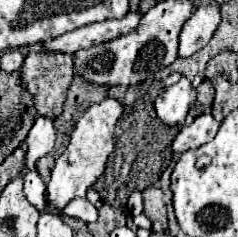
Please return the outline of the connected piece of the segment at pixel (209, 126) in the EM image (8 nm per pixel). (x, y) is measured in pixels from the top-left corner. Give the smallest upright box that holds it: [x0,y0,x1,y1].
[172,112,220,154]

